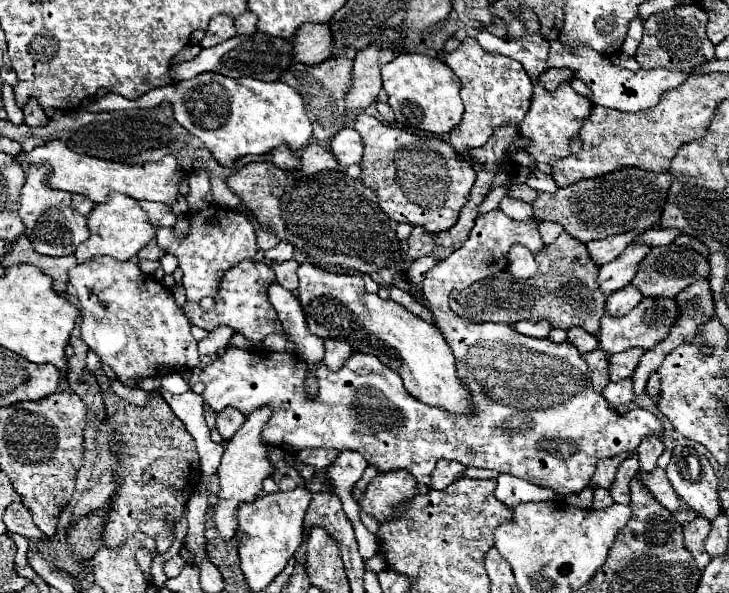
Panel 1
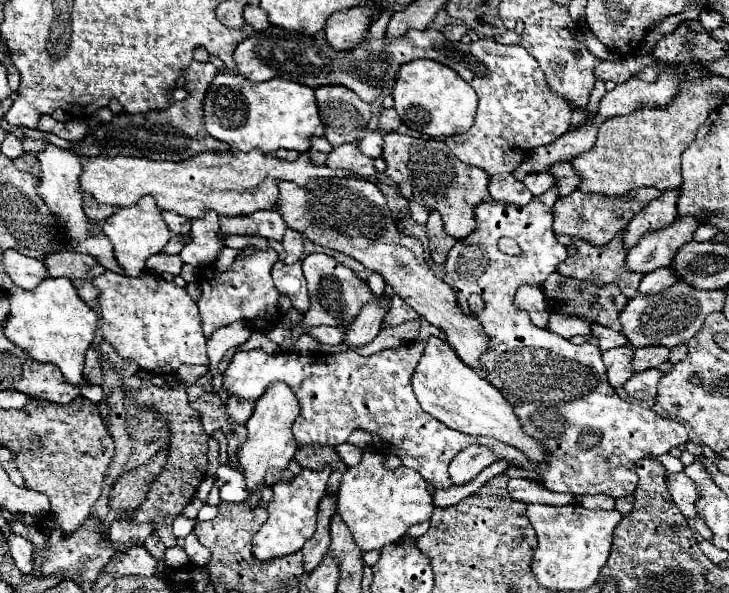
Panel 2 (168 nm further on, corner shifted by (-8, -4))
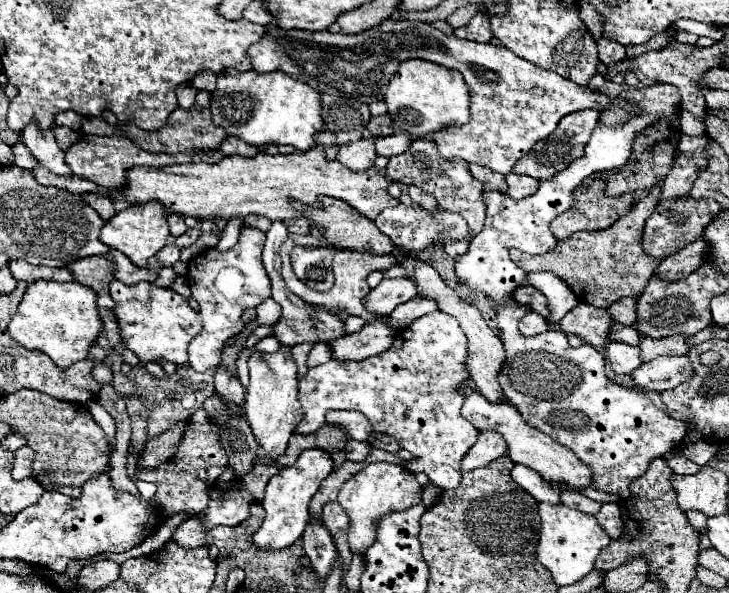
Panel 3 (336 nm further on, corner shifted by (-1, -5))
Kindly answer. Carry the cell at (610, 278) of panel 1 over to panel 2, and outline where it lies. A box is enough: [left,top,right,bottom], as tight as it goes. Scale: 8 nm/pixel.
[626,218,698,274]

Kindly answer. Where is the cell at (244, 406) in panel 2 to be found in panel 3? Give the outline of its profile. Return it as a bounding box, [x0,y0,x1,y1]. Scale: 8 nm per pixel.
[215,365,245,403]

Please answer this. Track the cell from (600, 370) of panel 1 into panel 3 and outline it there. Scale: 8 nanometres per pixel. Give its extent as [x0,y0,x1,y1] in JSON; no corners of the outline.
[605,341,643,373]

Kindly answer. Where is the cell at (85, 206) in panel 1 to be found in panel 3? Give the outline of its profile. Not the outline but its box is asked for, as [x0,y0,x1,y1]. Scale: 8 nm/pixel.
[83,193,115,221]

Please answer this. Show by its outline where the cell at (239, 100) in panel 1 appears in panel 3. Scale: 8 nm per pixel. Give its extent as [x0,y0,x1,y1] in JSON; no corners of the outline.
[211,71,323,151]

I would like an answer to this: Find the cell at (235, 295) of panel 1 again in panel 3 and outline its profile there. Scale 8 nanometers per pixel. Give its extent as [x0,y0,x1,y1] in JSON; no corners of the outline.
[187,225,271,373]

